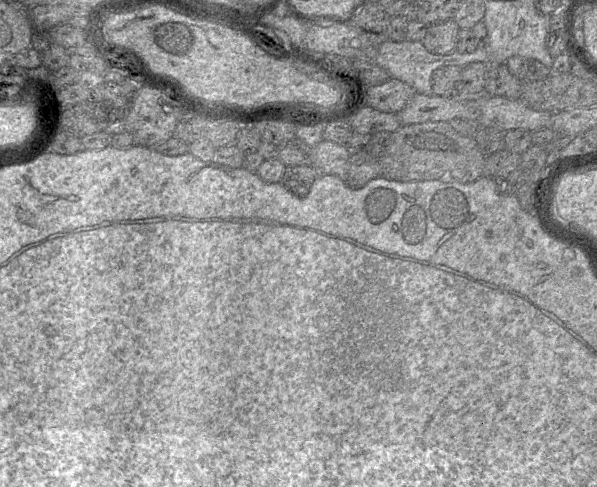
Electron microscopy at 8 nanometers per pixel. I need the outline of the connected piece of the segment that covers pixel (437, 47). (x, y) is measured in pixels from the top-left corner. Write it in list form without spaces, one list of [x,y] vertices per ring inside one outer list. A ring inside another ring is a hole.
[[[447,19],[437,24],[429,25],[422,39],[426,49],[438,55],[447,55],[457,50],[460,27],[454,19]]]

